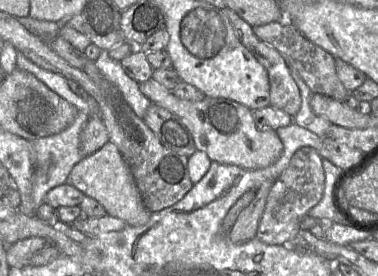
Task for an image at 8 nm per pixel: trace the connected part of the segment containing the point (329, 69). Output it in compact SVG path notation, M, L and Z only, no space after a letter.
M283 19L281 22L253 27L253 31L261 41L279 52L289 69L298 73L312 94L322 94L335 100L342 100L350 94L337 76L335 58L329 52L305 38L305 36L286 19Z

